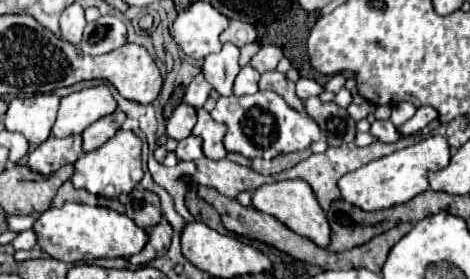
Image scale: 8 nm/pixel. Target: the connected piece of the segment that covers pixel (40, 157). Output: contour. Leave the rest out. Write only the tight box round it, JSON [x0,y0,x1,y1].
[27,135,81,175]

